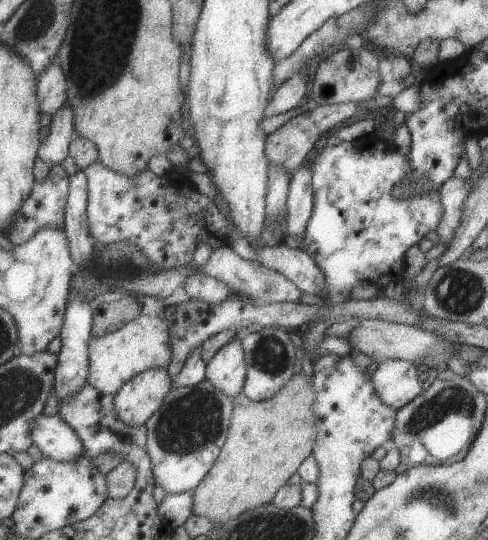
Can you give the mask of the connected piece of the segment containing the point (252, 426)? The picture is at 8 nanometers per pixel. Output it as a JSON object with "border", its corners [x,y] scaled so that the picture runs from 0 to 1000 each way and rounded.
{"border":[[[619,687],[602,691],[574,724],[566,720],[561,731],[537,743],[518,744],[496,726],[477,735],[475,769],[465,794],[465,807],[451,830],[443,854],[418,887],[406,894],[393,911],[391,950],[406,957],[420,957],[430,967],[459,967],[488,957],[496,946],[537,937],[557,924],[557,917],[609,869],[621,850],[637,843],[637,831],[648,809],[643,791],[643,713],[639,702],[627,698]]]}

